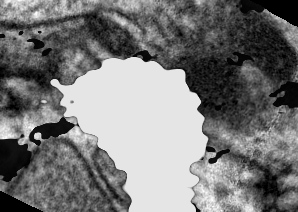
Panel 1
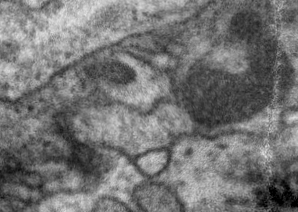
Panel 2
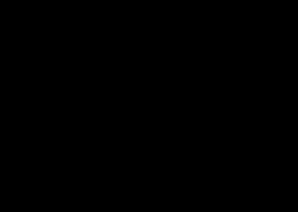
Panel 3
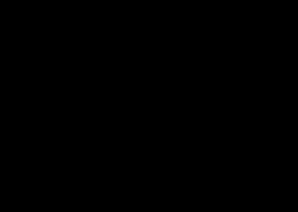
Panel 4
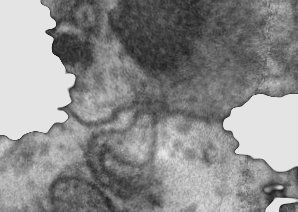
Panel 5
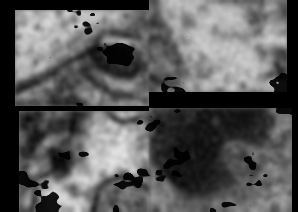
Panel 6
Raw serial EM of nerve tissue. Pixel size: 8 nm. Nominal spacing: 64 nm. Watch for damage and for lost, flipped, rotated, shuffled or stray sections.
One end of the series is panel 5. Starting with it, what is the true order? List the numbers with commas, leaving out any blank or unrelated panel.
5, 6, 1, 2

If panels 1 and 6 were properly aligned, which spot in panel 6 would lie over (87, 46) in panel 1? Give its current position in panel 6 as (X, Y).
(103, 81)

